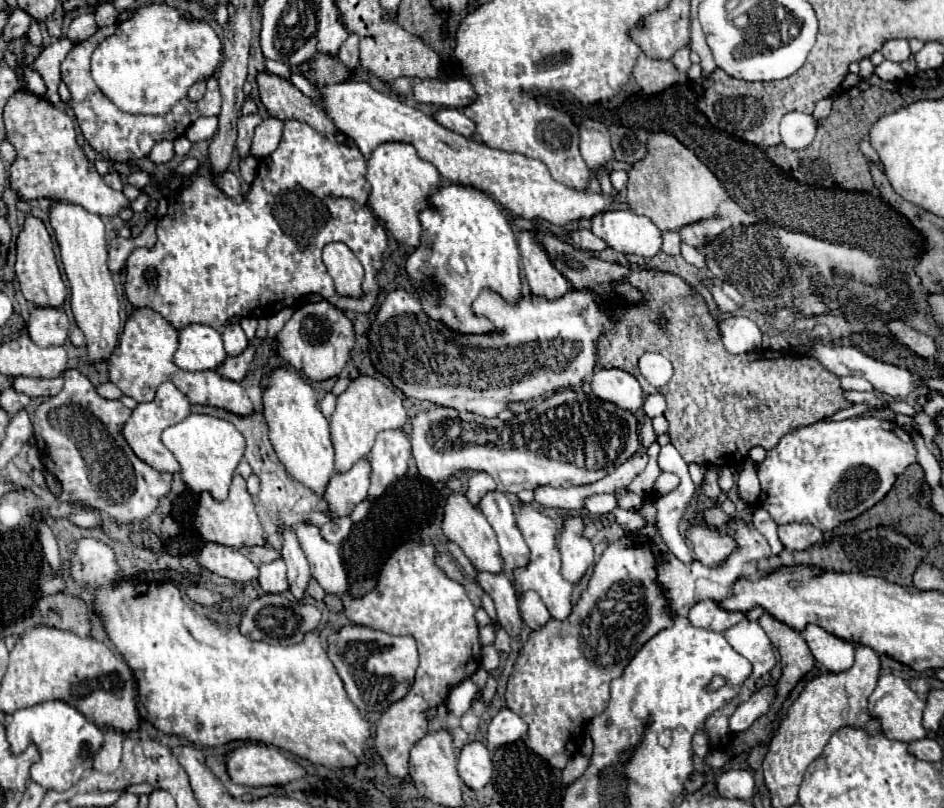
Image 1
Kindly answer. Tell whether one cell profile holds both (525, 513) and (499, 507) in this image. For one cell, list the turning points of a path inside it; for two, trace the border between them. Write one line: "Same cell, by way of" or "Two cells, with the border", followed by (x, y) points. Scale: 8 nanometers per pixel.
Two cells, with the border (512, 497), (511, 503), (515, 523), (518, 525), (519, 531), (522, 533), (523, 539), (529, 548), (527, 565), (516, 568), (513, 571), (513, 583)

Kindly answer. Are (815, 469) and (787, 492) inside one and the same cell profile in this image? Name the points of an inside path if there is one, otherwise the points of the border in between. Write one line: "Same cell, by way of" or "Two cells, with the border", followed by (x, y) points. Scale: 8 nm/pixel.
Same cell, by way of (799, 477)

